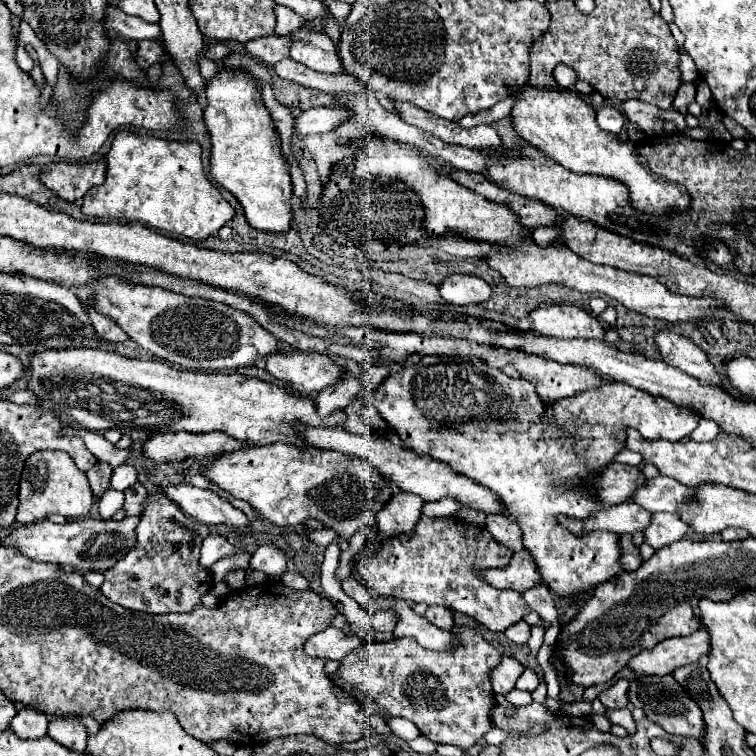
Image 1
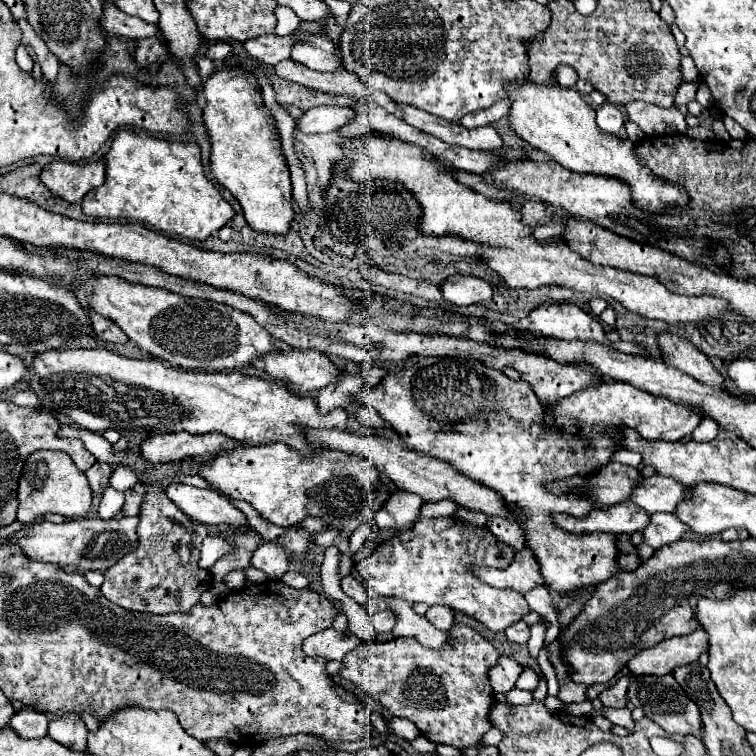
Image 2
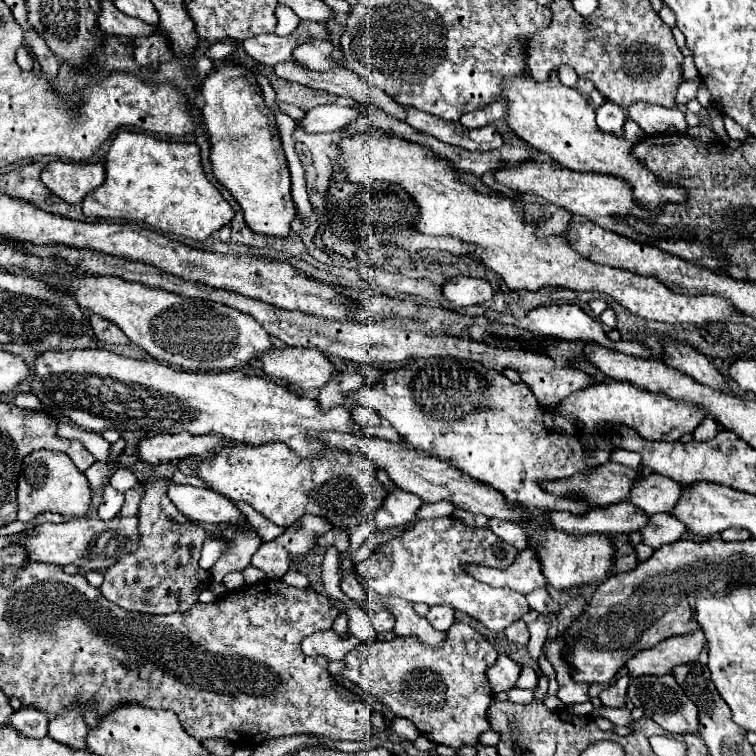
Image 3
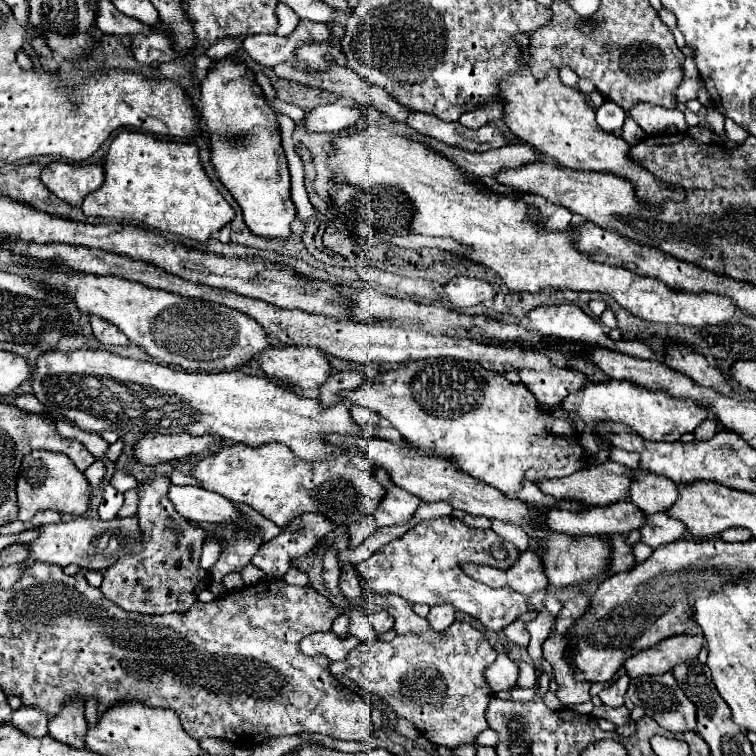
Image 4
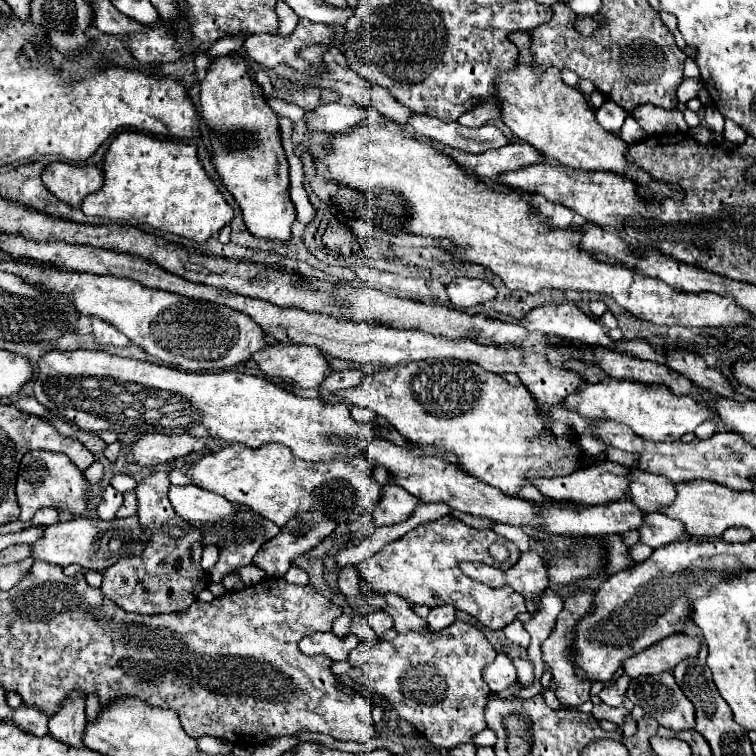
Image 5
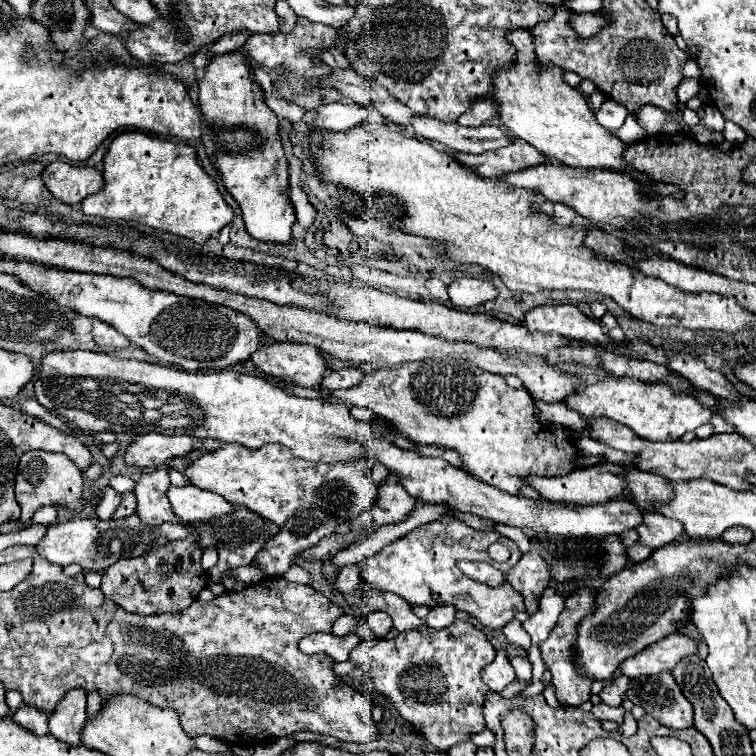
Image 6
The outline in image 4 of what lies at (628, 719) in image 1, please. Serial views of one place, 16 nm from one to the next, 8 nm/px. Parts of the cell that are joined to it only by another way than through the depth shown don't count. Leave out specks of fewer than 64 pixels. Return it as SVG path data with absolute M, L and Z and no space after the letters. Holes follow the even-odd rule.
M600 704L600 706L594 706L592 716L594 716L594 718L610 720L610 722L614 722L616 726L624 726L626 720L628 720L628 716L630 716L630 710L626 710L624 706L620 706L620 708L612 708L612 706Z

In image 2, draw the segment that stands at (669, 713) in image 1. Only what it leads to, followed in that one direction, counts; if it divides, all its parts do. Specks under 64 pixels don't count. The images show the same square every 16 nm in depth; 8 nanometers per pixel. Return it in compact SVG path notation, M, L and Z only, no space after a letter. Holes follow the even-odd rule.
M672 674L630 678L628 700L636 708L642 708L644 714L656 724L660 724L668 734L694 734L694 736L700 734L700 710L692 700L688 700L688 696L680 688L680 684L676 684Z

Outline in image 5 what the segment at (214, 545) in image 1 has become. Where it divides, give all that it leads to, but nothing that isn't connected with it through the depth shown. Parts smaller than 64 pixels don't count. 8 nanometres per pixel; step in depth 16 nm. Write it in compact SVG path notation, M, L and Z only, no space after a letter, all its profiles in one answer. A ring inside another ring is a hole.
M214 546L214 548L206 548L204 552L202 552L202 568L204 570L210 570L214 564L216 564L216 560L218 560L218 548Z

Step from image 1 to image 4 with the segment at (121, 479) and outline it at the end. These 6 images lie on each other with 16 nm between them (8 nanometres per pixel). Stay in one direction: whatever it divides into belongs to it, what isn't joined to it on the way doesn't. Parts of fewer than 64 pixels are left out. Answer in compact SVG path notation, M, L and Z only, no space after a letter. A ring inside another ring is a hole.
M116 472L110 480L110 484L118 490L118 492L126 492L126 490L132 490L134 488L134 476L130 474L124 474L124 472Z

